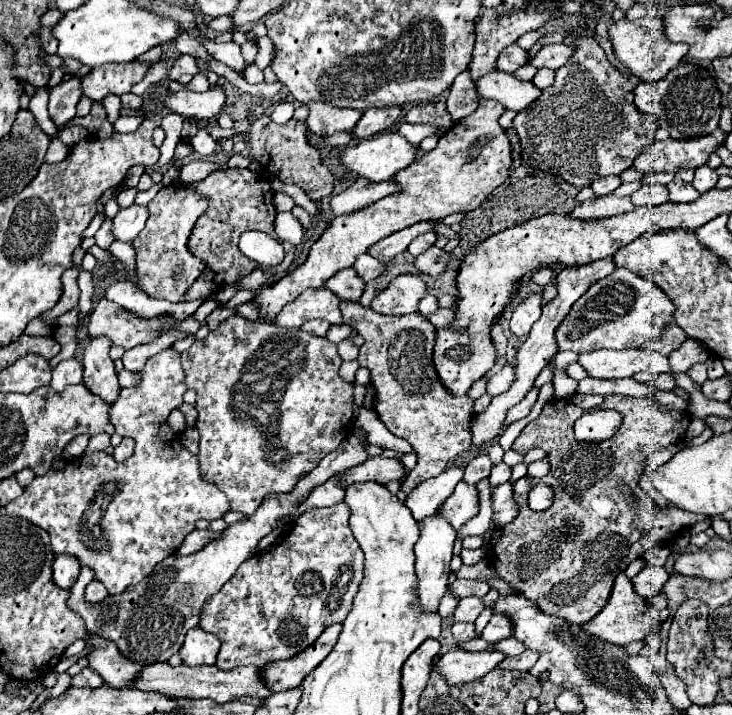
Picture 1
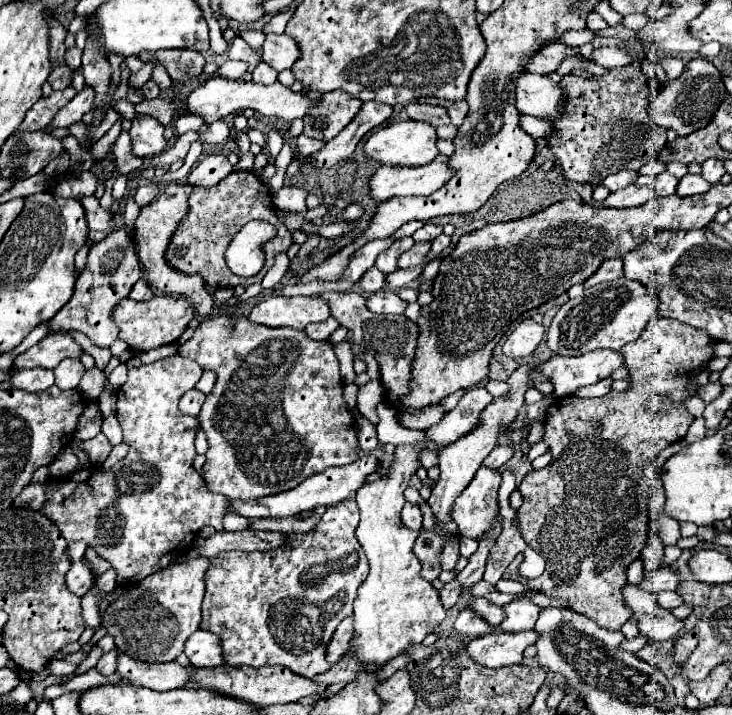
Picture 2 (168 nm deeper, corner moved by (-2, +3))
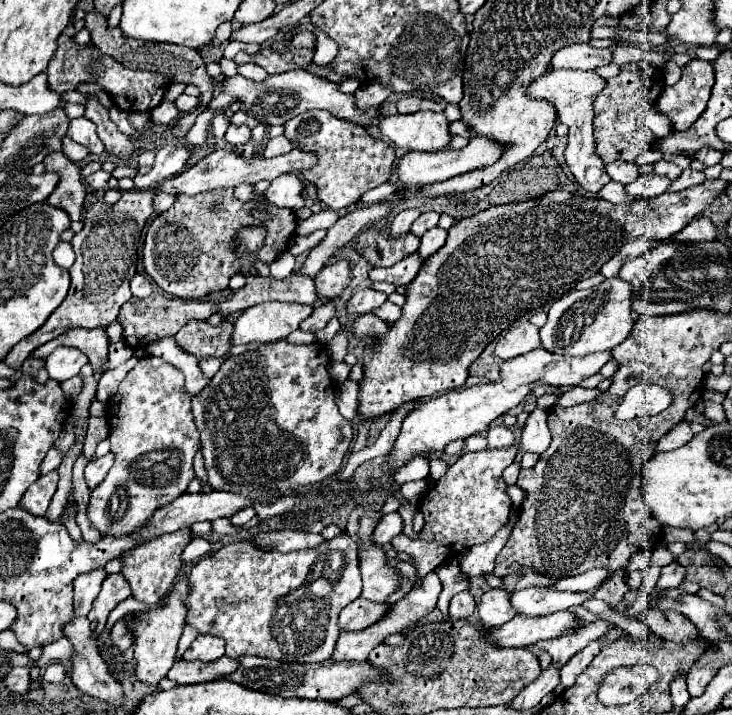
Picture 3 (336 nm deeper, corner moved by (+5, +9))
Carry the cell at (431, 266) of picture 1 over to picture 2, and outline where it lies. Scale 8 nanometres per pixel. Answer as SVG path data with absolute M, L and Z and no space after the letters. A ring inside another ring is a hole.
M416 243L408 253L404 253L398 261L400 269L408 269L408 267L416 267L416 265L424 265L426 257L430 253L430 243Z

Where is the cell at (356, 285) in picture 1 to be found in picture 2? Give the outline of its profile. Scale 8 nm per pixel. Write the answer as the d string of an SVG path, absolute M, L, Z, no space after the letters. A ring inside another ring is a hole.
M368 269L362 279L358 281L358 287L364 291L364 293L374 293L374 291L380 291L384 287L384 275L378 271L378 269Z

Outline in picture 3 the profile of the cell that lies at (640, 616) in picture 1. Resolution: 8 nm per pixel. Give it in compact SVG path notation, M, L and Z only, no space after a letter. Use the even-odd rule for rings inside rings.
M645 611L641 615L643 621L647 621L653 627L653 633L665 641L679 641L687 643L697 639L697 629L689 619L683 615L677 615L677 611Z

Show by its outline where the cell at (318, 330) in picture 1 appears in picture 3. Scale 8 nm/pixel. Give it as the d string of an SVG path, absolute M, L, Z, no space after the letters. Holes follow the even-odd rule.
M331 301L325 303L325 305L321 305L321 307L315 307L313 313L301 323L301 331L311 331L311 333L315 333L315 331L323 329L333 315L335 315L335 305L333 305Z

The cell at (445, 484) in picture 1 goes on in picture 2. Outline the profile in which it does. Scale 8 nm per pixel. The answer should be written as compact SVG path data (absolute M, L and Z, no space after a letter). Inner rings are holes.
M406 503L404 509L402 509L402 523L414 531L420 531L422 529L422 511L418 505L412 505L412 503Z

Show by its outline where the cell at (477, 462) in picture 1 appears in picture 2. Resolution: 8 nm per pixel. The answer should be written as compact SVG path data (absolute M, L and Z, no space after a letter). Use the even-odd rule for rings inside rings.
M496 445L496 447L492 449L492 453L484 459L482 467L502 469L502 465L508 463L508 461L512 459L512 455L514 455L514 447L510 447L510 445Z

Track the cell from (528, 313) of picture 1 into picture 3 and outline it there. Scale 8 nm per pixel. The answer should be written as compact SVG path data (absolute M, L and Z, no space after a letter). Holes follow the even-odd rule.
M523 323L519 327L513 327L507 331L507 335L497 343L495 353L507 361L519 355L525 355L533 349L539 349L539 329L533 323Z

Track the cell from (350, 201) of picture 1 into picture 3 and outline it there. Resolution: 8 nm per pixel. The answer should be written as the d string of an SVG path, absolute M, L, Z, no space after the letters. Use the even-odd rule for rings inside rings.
M473 137L469 141L469 145L465 145L463 149L445 149L443 153L427 153L427 151L413 151L407 153L399 165L397 165L397 175L399 175L399 183L401 187L417 187L417 185L431 185L437 181L445 181L451 179L453 175L463 175L475 169L483 169L489 167L493 163L497 163L501 159L501 155L505 153L505 145L489 139L489 137Z

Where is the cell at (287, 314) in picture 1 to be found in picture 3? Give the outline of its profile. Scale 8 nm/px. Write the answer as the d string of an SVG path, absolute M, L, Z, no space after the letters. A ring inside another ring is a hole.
M269 301L249 311L243 311L235 319L231 345L243 345L251 341L273 343L285 339L291 331L299 329L301 321L311 315L311 305Z

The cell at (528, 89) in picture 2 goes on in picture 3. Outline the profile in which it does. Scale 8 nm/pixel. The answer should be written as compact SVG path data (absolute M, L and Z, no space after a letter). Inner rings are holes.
M557 69L541 75L541 79L535 79L533 87L529 87L529 95L535 99L549 99L555 109L561 123L569 127L569 143L565 149L565 161L575 175L577 183L589 191L599 193L603 185L607 185L611 179L605 171L605 165L601 157L595 153L595 137L593 137L593 101L595 97L605 89L607 81L599 77L595 71L573 71L573 69Z

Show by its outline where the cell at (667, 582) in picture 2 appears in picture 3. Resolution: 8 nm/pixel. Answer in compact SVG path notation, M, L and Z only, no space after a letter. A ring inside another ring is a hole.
M677 561L665 565L661 569L661 577L657 581L657 589L671 589L671 587L679 587L685 579L685 567L681 567Z

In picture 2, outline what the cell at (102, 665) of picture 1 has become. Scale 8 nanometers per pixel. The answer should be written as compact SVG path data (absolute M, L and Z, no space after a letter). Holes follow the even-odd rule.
M118 653L116 673L122 677L122 683L148 687L154 691L170 691L176 687L184 687L192 673L190 667L180 667L176 661L168 663L140 663L126 653Z

